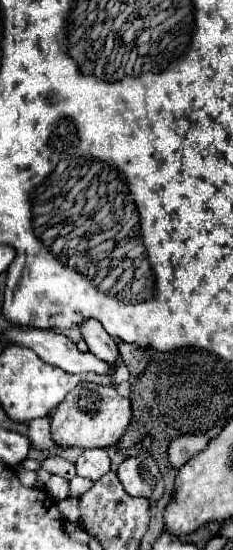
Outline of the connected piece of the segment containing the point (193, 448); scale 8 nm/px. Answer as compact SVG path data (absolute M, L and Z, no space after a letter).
M181 435L175 443L175 447L169 447L169 457L173 461L173 467L183 467L193 455L203 451L209 445L209 437L205 435Z

